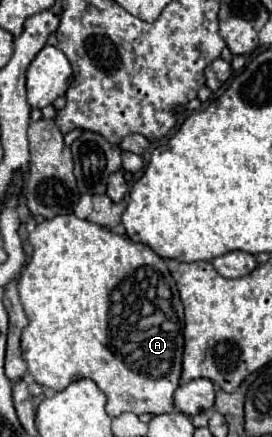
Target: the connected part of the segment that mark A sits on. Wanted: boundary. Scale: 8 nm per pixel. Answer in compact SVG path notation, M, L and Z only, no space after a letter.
M74 214L38 222L28 242L34 252L18 282L20 302L28 316L28 326L20 334L20 350L34 380L52 390L64 390L74 380L90 378L106 394L106 410L112 418L124 412L172 412L172 394L182 372L184 308L166 262L150 246L130 242Z

